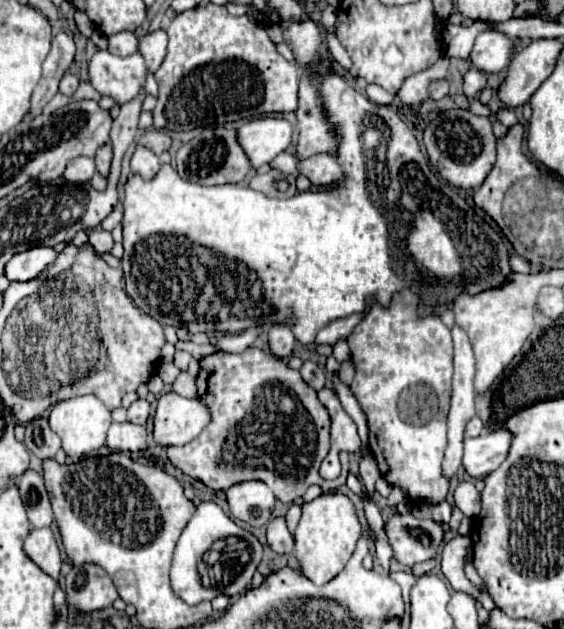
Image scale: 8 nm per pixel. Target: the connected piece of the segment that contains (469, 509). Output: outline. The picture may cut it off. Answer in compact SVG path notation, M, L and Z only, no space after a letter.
M460 482L454 490L454 502L464 516L474 518L480 512L480 492L472 482Z

